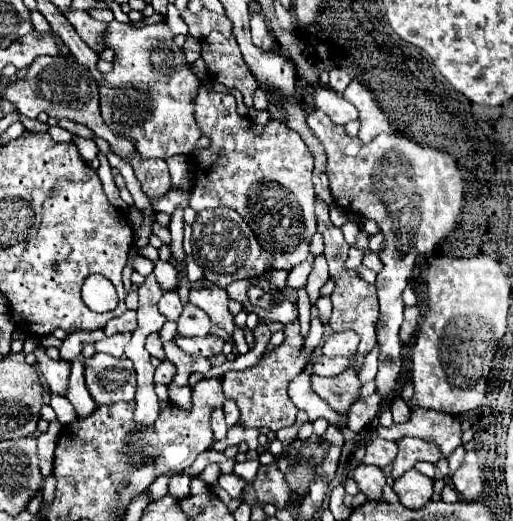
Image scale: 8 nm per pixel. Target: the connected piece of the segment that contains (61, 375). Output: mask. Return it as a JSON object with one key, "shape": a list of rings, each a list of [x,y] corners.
{"shape":[[[37,339],[37,349],[33,351],[37,357],[37,365],[41,367],[41,373],[49,385],[51,393],[59,393],[65,395],[67,391],[67,383],[69,383],[69,371],[71,371],[71,363],[63,361],[63,359],[51,359],[47,355],[47,349],[41,345],[41,341]]]}

